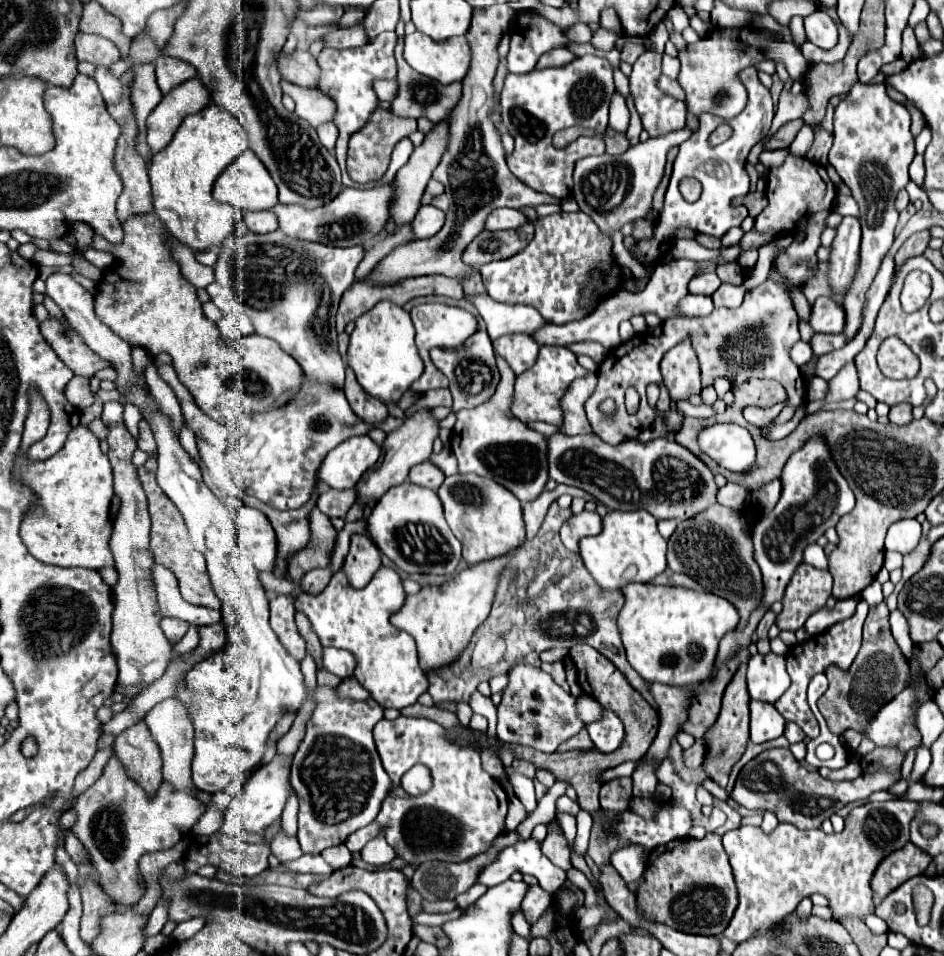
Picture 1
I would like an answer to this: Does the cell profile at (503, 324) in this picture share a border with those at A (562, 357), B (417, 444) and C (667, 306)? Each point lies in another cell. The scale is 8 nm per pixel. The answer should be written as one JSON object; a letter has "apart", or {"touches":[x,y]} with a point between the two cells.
{"A":"apart","B":"apart","C":{"touches":[536,328]}}

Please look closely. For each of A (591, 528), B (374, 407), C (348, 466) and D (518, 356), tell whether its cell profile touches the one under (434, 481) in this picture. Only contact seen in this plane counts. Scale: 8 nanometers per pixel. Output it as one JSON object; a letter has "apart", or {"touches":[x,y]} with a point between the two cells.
{"A":"apart","B":"apart","C":"apart","D":"apart"}

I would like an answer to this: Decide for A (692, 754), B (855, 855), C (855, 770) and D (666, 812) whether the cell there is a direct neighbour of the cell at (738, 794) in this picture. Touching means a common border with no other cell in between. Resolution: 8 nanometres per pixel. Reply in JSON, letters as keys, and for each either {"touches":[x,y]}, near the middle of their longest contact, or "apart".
{"A":"apart","B":{"touches":[798,827]},"C":{"touches":[837,781]},"D":"apart"}

